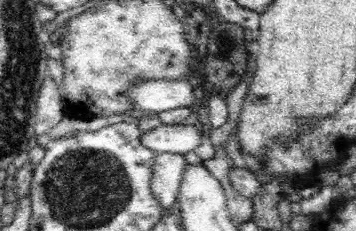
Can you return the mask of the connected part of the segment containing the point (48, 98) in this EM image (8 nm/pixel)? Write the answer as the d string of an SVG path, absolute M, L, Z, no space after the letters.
M47 77L41 86L38 102L36 105L36 122L34 125L35 135L49 133L53 127L61 121L65 114L61 98L59 98L59 86Z

